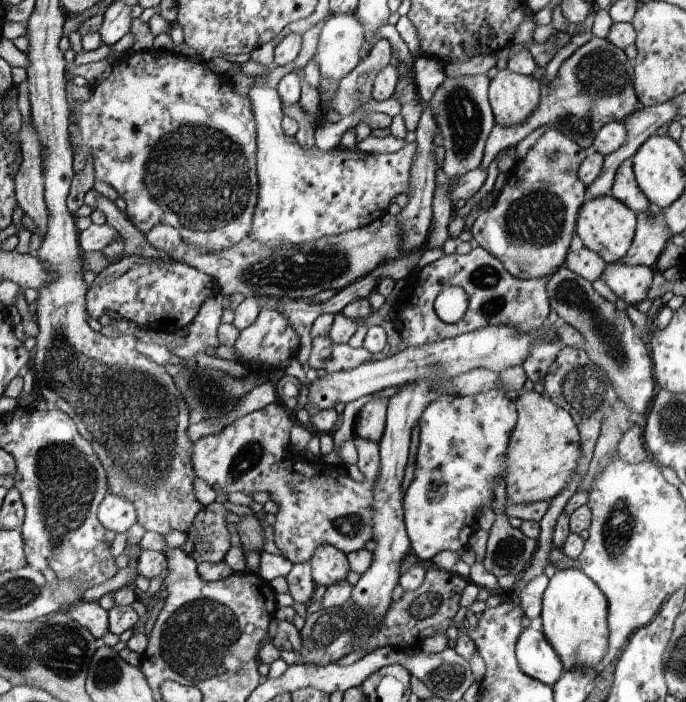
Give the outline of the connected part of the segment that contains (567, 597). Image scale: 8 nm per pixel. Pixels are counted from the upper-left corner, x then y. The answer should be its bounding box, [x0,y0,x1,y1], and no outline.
[541,568,609,668]

